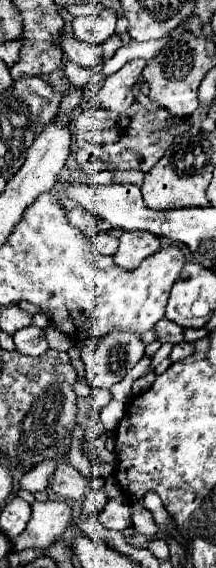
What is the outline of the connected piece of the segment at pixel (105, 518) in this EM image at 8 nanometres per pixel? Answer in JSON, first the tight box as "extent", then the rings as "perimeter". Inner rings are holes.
{"extent":[99,497,131,531],"perimeter":[[[123,497],[107,501],[107,505],[101,509],[99,517],[107,529],[115,529],[115,531],[123,531],[131,525],[131,511]]]}

